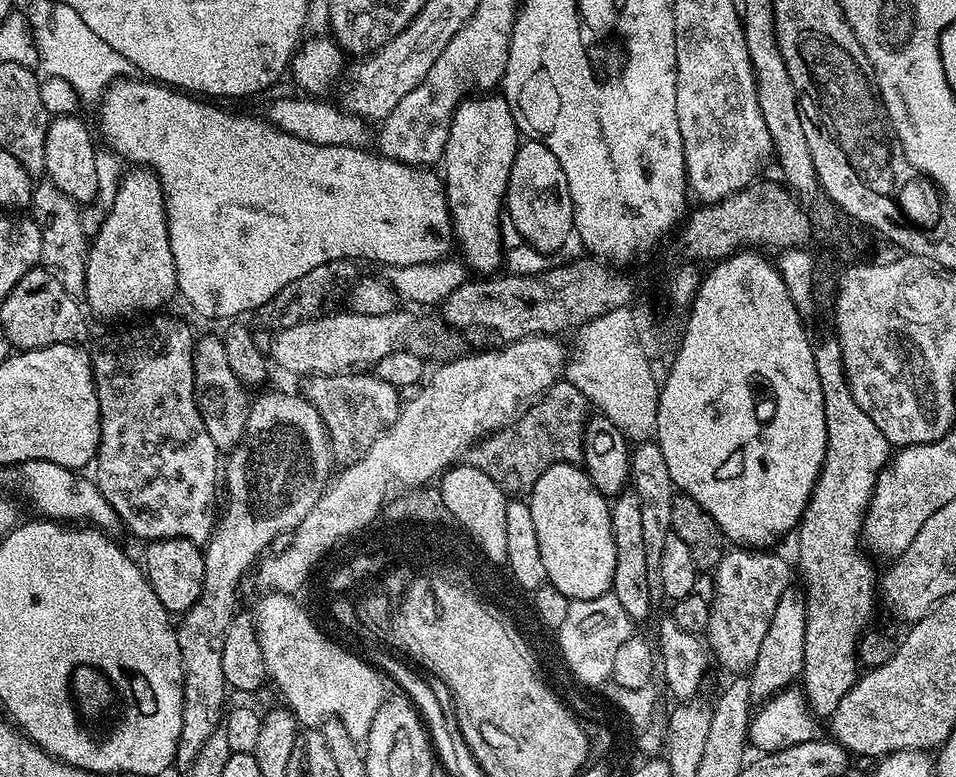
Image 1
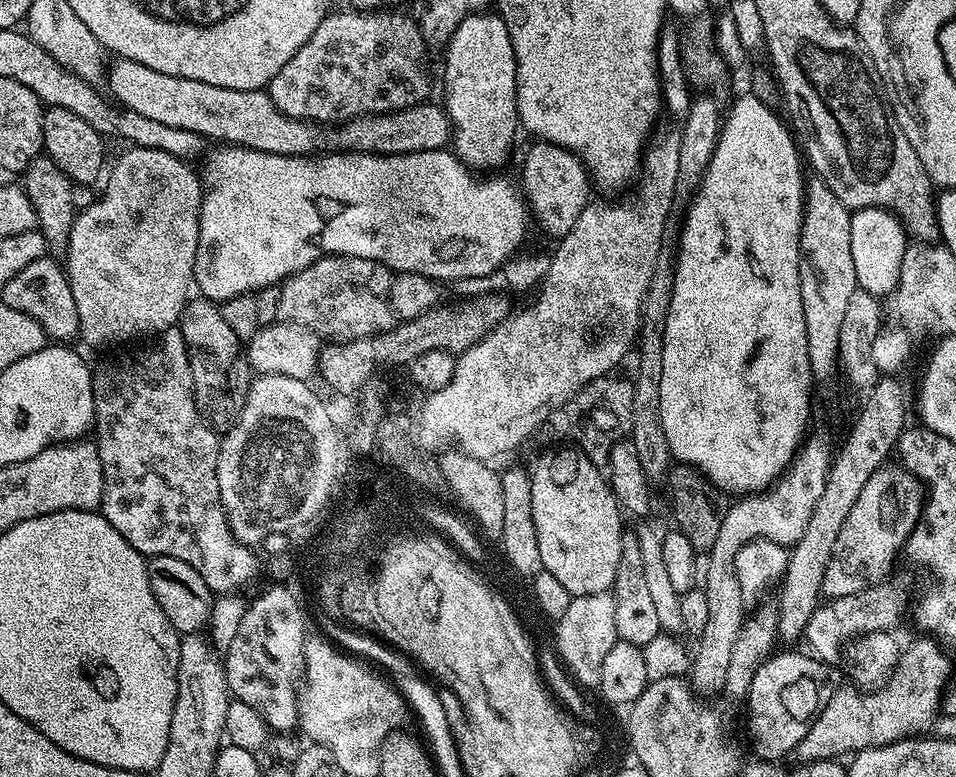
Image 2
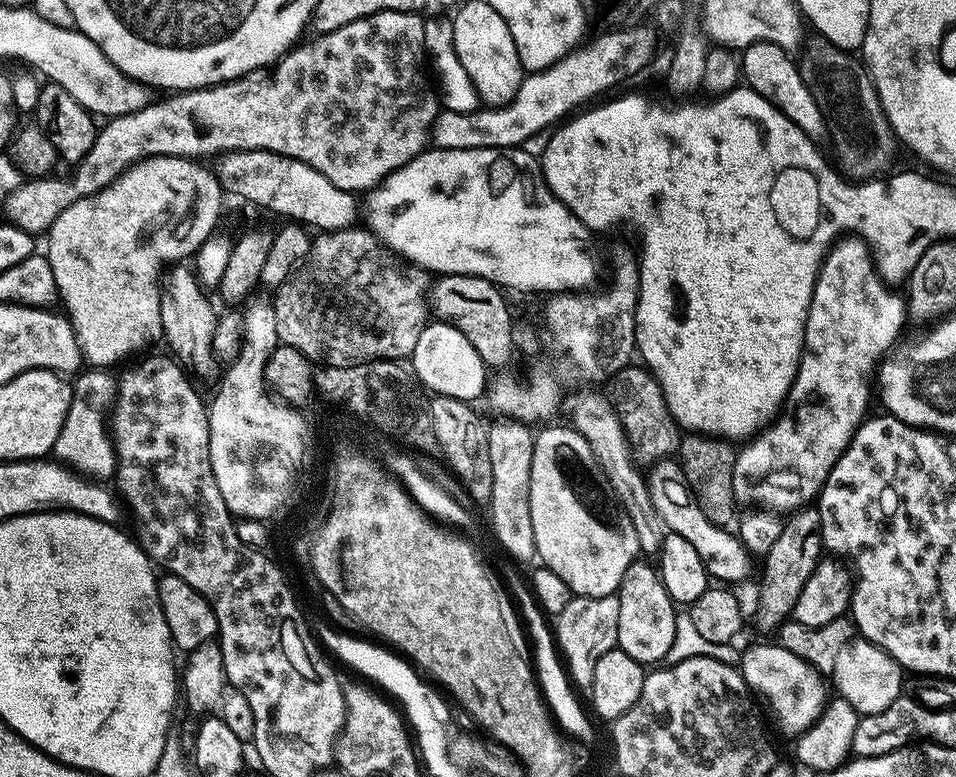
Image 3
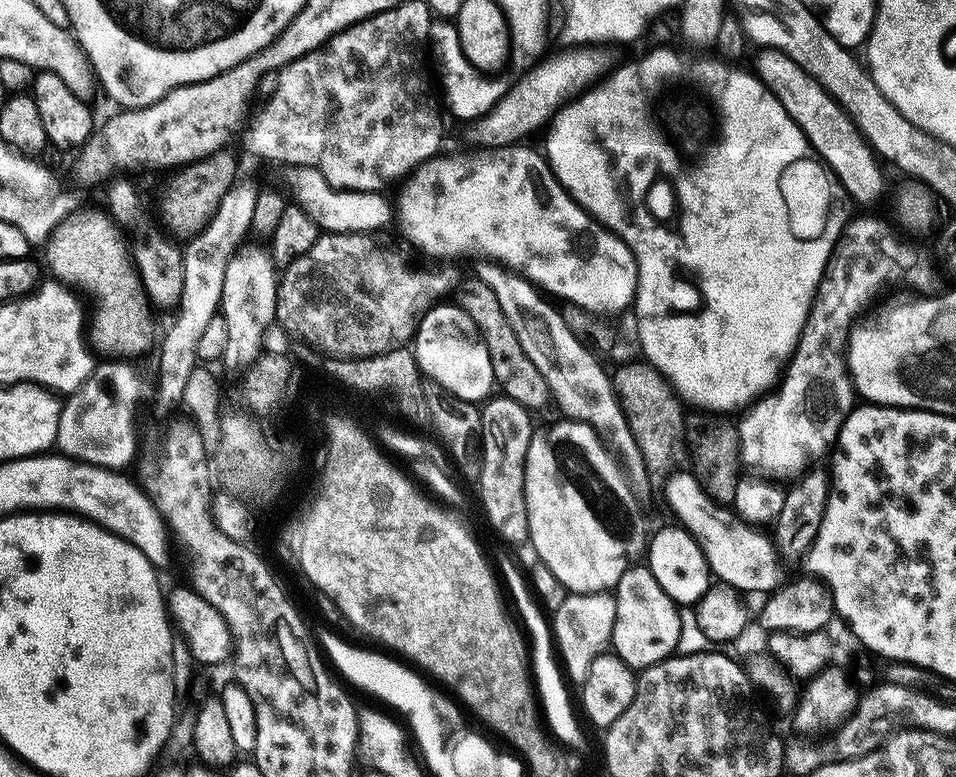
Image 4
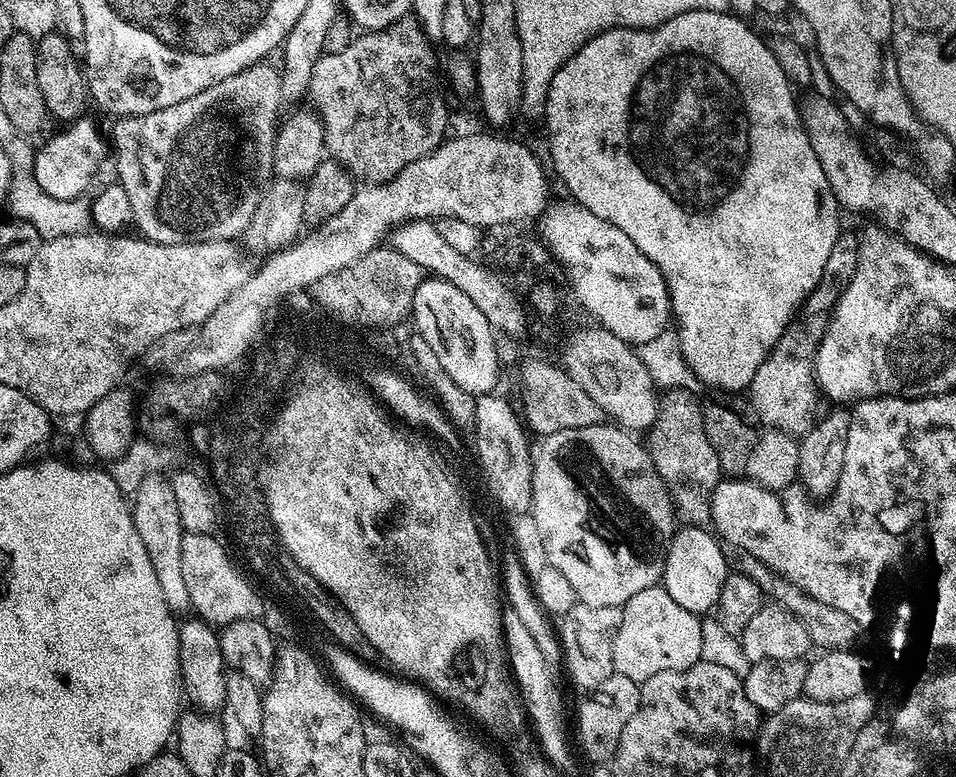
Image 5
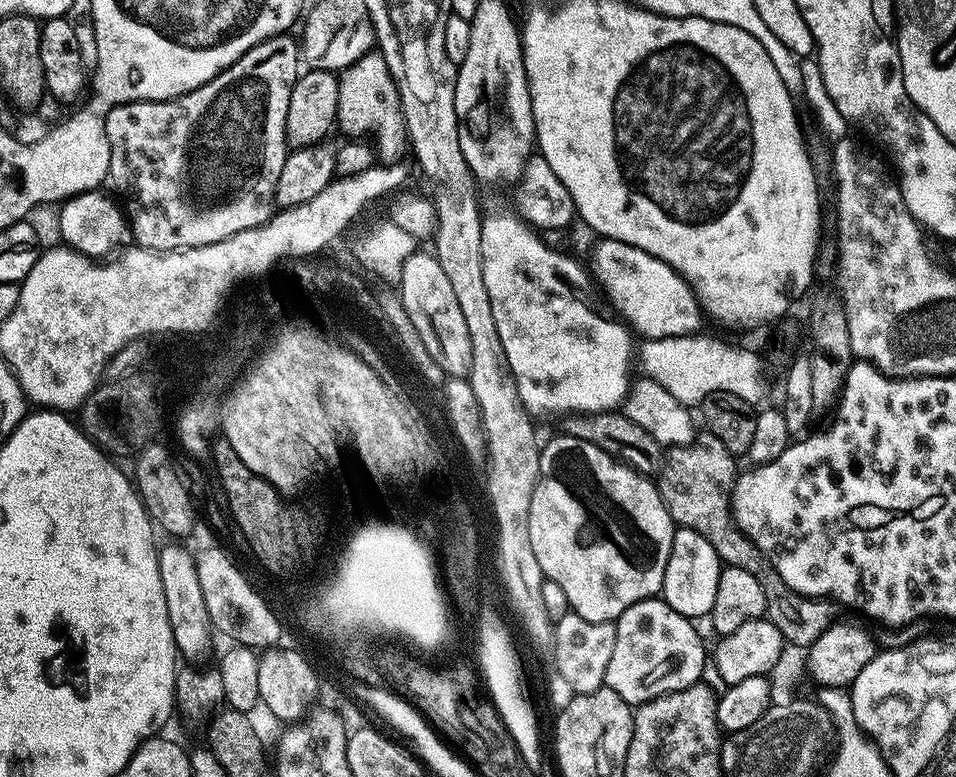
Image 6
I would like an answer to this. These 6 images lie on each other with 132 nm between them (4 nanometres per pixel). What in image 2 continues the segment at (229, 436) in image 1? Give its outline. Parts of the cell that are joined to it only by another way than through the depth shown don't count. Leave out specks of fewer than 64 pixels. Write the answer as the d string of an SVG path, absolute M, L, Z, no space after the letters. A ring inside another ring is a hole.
M203 298L189 301L178 327L187 344L195 406L213 429L228 431L241 416L252 381L252 372L244 359L240 341L222 318L219 305Z

